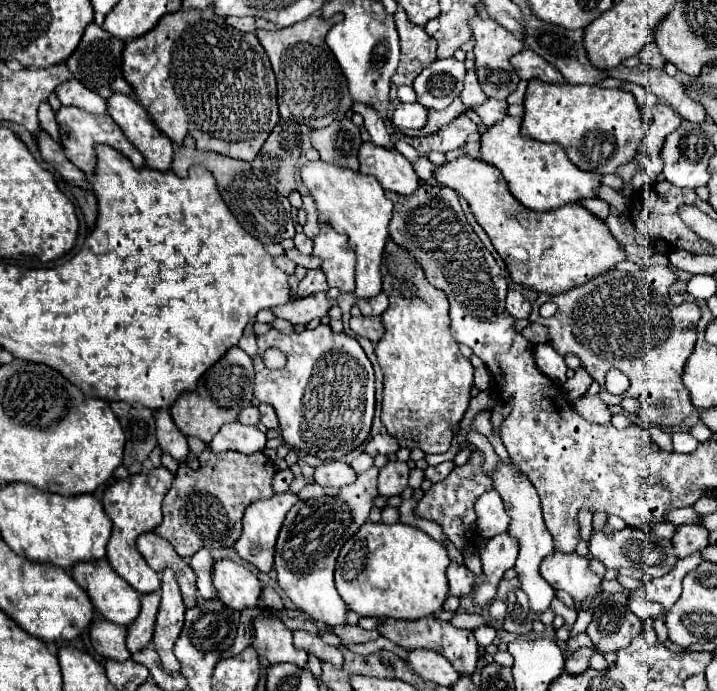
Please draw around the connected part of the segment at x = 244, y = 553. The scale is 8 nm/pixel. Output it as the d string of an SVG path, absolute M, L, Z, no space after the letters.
M292 492L286 494L274 494L268 500L256 500L252 502L246 512L244 512L244 528L242 528L242 536L238 538L238 542L234 544L234 550L238 552L240 558L248 560L250 564L254 564L260 572L270 572L272 564L274 564L274 546L276 546L276 538L278 532L282 528L284 516L286 512L298 502L298 496Z

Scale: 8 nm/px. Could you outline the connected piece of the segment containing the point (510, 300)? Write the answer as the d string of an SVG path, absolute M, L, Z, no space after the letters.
M508 290L508 298L506 298L506 310L508 314L512 314L512 318L528 318L530 314L530 302L520 294L520 292L514 292L514 290Z

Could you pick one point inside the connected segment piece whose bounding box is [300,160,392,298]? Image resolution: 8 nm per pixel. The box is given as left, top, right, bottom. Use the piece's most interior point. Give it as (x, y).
(353, 204)

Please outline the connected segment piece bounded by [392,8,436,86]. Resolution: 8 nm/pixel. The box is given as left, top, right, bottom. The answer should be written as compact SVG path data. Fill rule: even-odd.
M398 8L394 18L400 34L400 64L392 76L392 84L412 86L414 78L436 60L436 40L430 38L422 26L412 24L404 8Z

